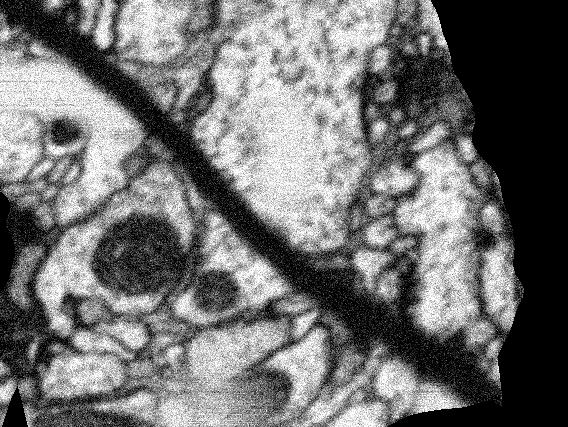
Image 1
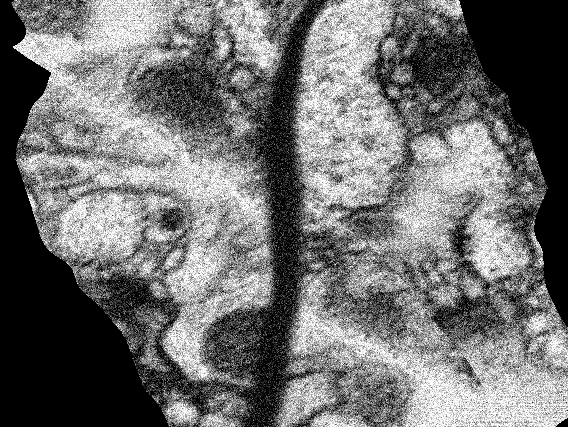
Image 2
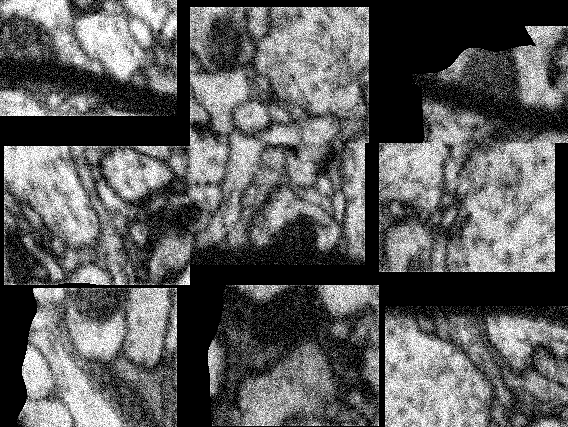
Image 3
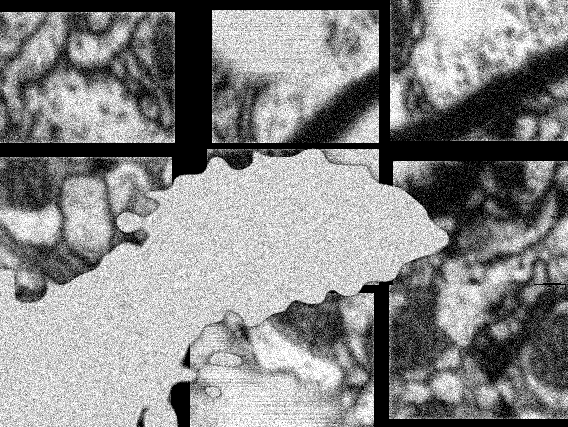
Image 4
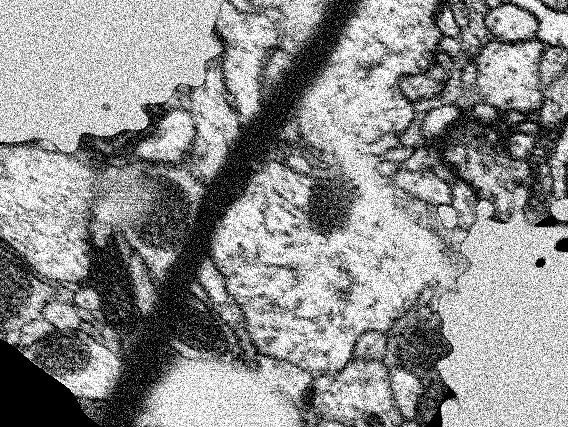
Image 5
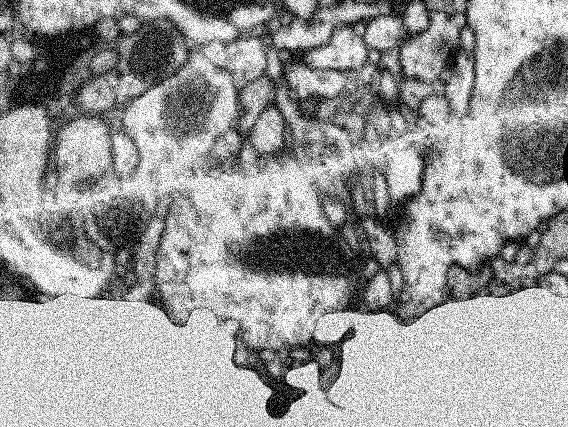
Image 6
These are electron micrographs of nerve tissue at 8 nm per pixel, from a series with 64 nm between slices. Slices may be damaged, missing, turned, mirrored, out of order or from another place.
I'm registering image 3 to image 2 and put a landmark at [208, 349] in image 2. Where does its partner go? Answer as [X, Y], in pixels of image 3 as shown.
[28, 26]

